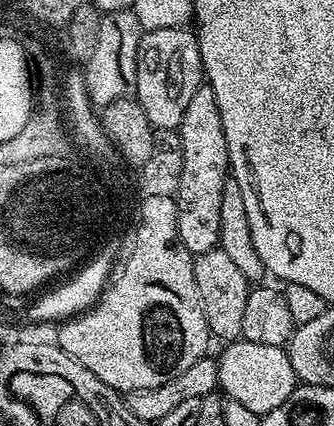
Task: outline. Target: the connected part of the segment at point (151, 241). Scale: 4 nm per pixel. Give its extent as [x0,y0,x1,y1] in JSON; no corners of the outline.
[54,192,210,394]

